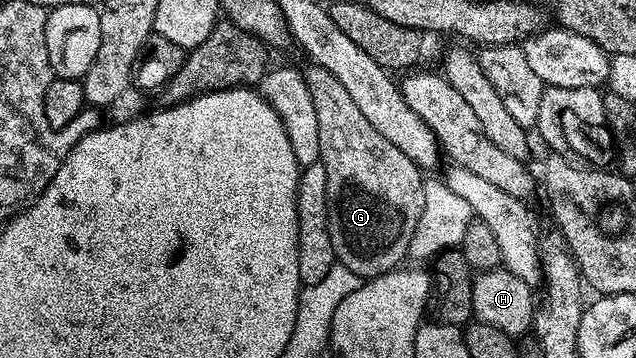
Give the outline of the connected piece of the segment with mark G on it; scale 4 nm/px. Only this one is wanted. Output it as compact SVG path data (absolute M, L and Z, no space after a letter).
M308 67L305 75L309 96L317 110L317 134L319 135L319 158L325 166L327 179L327 213L329 234L333 242L336 261L344 264L361 278L380 276L392 272L408 259L411 239L417 230L417 222L423 209L423 186L425 176L389 138L377 134L377 129L362 116L361 110L349 98L345 86L324 68Z

